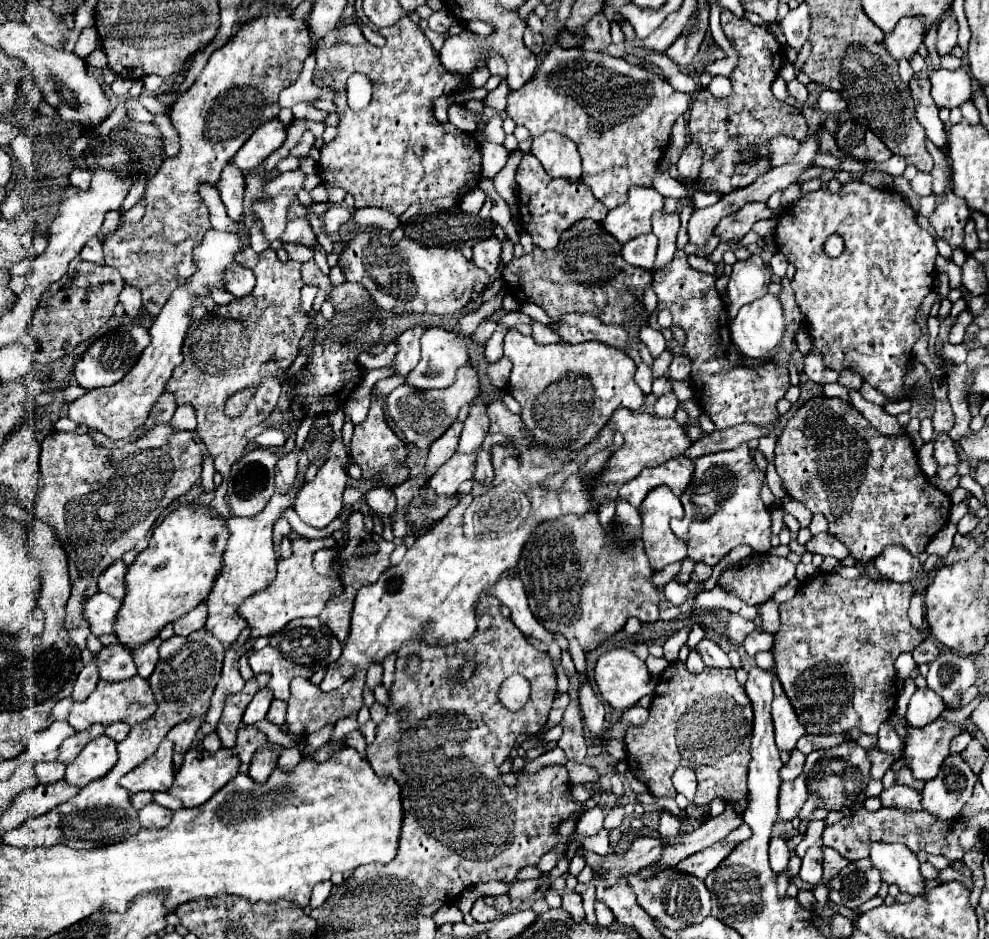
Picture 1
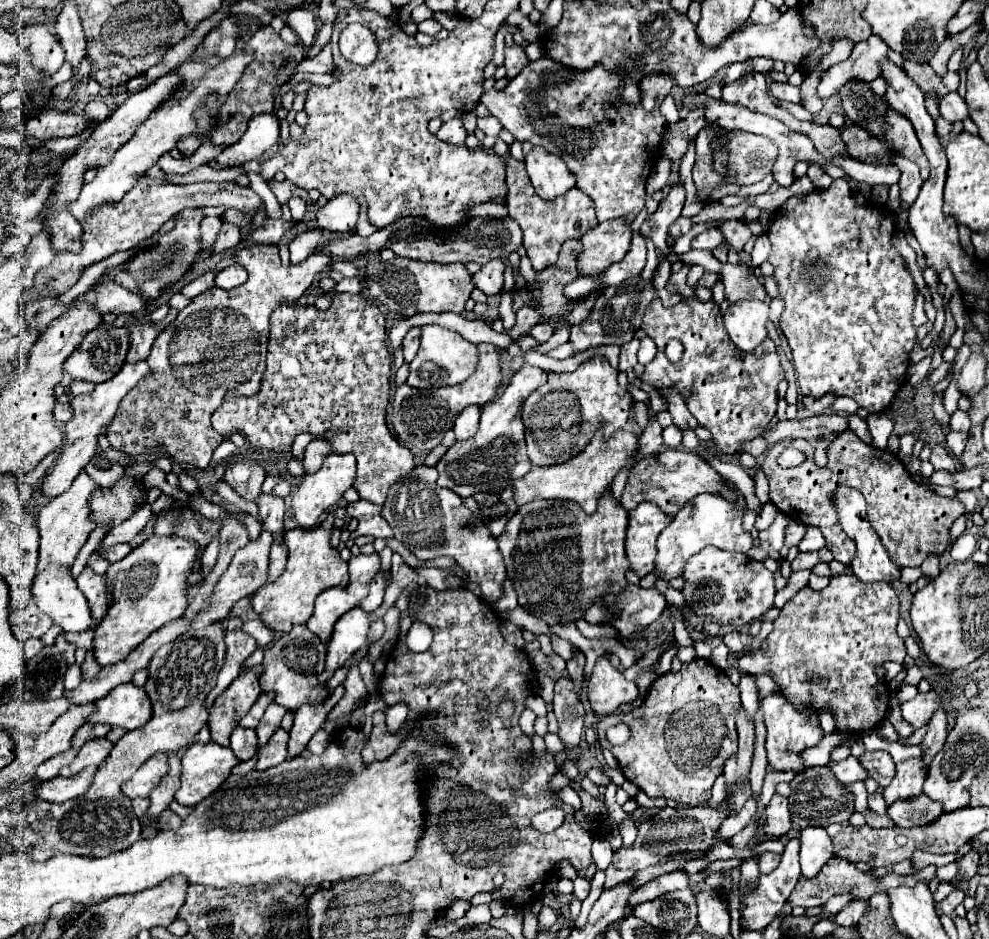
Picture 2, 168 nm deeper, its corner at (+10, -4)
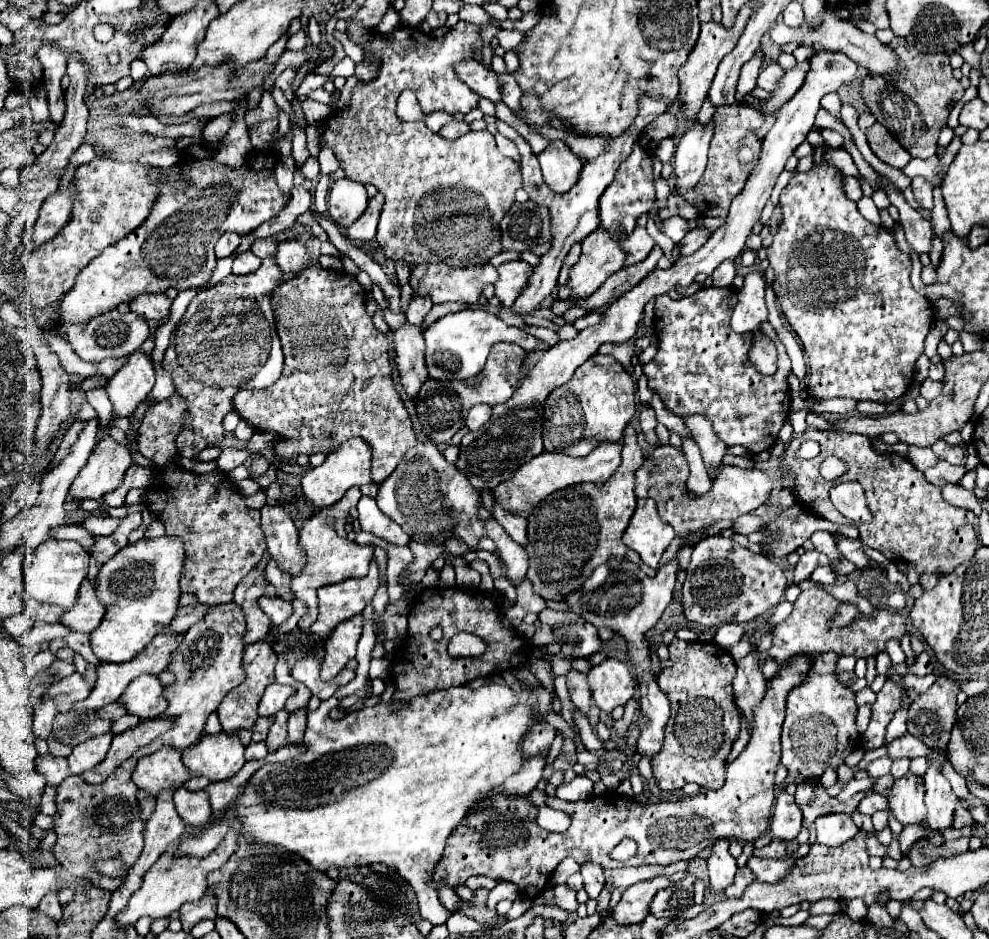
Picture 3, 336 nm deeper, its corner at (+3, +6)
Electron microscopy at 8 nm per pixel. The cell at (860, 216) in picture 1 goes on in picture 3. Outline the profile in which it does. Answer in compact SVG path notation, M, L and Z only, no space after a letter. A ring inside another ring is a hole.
M815 165L811 171L807 173L795 173L789 181L789 185L781 191L781 211L783 211L783 223L775 235L773 245L767 249L769 255L769 263L775 271L775 281L773 281L773 289L775 295L779 299L781 311L787 317L791 329L797 333L797 337L803 343L805 355L807 355L807 363L809 363L809 395L813 399L835 399L835 397L851 397L855 401L879 401L879 403L889 403L895 401L899 397L903 397L907 393L907 389L913 385L913 373L915 373L915 363L919 359L919 355L923 355L923 341L931 329L933 323L933 309L931 303L921 297L911 281L909 281L909 273L911 273L911 259L907 253L901 253L895 237L891 231L883 229L883 227L875 227L873 223L869 223L857 209L857 203L851 201L845 191L843 191L843 173L833 167L833 165Z

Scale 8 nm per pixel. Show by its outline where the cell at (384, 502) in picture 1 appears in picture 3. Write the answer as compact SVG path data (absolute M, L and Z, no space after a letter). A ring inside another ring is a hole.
M361 497L357 511L359 511L359 525L363 531L369 531L391 545L409 545L411 537L395 521L385 517L385 513L381 513L375 499Z

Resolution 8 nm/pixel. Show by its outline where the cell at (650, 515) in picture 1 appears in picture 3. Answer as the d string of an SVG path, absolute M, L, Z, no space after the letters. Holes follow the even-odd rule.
M639 499L629 527L623 533L623 543L635 549L651 569L657 569L657 563L663 551L671 545L673 537L675 531L671 525L661 521L655 509L655 501Z

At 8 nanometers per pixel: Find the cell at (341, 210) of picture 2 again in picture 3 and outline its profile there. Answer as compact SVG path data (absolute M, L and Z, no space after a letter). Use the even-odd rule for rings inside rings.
M337 179L331 185L329 199L327 199L329 215L341 229L347 229L349 225L353 225L367 209L367 203L369 203L369 197L361 183L351 179Z

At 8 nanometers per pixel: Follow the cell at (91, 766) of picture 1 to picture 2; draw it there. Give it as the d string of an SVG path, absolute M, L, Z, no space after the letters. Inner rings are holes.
M108 739L88 741L88 743L84 743L82 749L78 751L76 759L68 765L68 771L70 771L72 775L76 775L76 773L80 773L82 769L86 769L86 767L90 767L90 765L96 765L96 767L98 767L98 765L106 759L106 755L110 755L110 751L112 751L112 743L110 743Z

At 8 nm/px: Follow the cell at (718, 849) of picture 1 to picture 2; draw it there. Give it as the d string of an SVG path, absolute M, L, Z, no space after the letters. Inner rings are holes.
M672 871L672 873L664 873L648 883L644 883L642 887L638 887L638 891L630 897L628 901L628 907L626 907L626 913L632 913L634 905L642 903L642 901L650 901L650 899L656 899L668 891L676 891L676 889L686 889L690 887L690 873L688 871Z

